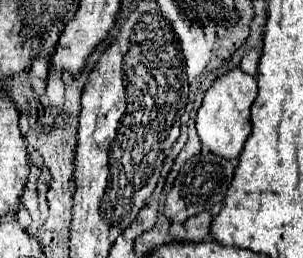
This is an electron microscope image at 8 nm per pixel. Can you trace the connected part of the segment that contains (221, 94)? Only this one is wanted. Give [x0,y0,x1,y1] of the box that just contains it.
[197,68,257,158]

